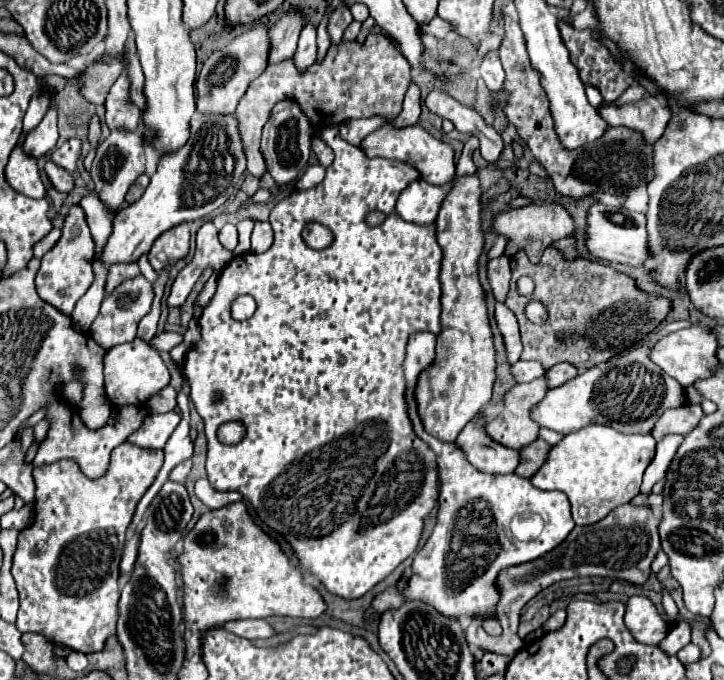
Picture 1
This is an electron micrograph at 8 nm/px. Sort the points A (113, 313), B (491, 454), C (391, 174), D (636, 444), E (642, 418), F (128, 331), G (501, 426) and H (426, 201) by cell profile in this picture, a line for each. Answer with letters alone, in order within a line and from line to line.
A F
B
C
D
E
G
H

